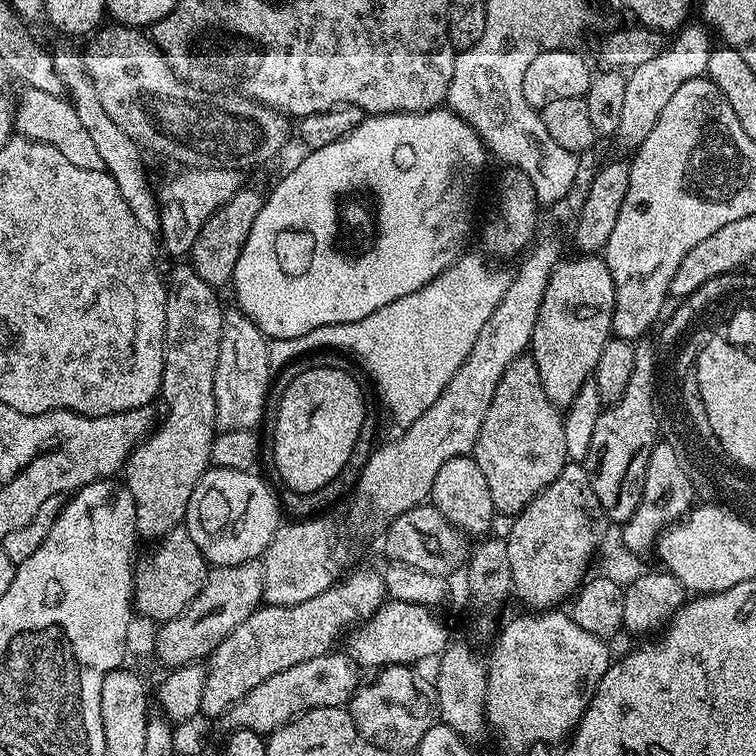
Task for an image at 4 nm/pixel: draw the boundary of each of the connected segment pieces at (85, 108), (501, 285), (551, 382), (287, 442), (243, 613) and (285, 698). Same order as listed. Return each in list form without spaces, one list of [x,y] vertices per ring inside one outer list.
[[[72,48],[55,49],[52,61],[58,70],[58,74],[64,79],[64,86],[67,95],[78,112],[79,121],[86,126],[87,133],[91,135],[95,149],[98,150],[102,161],[105,162],[104,171],[111,174],[114,182],[118,182],[118,191],[122,193],[122,198],[126,198],[126,206],[130,206],[130,214],[145,230],[155,233],[160,226],[160,205],[157,193],[152,192],[152,184],[148,181],[148,168],[144,165],[145,153],[139,144],[102,110],[102,102],[98,100],[98,90],[94,88],[94,82],[84,65],[84,57],[79,51]]]
[[[461,255],[438,278],[422,286],[422,290],[414,290],[358,322],[322,326],[298,338],[269,339],[270,366],[280,370],[303,352],[316,352],[319,348],[353,352],[376,383],[393,418],[400,426],[414,423],[438,402],[444,387],[466,362],[482,326],[489,321],[508,288],[509,273],[500,268],[487,268],[480,257],[468,255]]]
[[[572,254],[572,257],[561,259],[557,264],[553,273],[550,274],[550,280],[546,286],[546,292],[542,297],[542,306],[538,309],[537,321],[534,324],[533,336],[530,345],[530,355],[534,363],[538,366],[538,374],[542,374],[542,388],[546,390],[546,396],[550,398],[550,402],[554,402],[557,408],[567,409],[569,404],[574,402],[574,398],[578,398],[578,390],[582,390],[593,379],[596,367],[598,366],[598,358],[602,354],[602,350],[606,346],[606,342],[613,335],[612,331],[612,315],[614,314],[614,306],[616,305],[616,291],[614,290],[614,278],[610,278],[610,270],[606,266],[603,255],[600,254]]]
[[[308,368],[287,385],[283,385],[280,402],[275,405],[274,434],[272,435],[272,464],[287,491],[297,494],[319,493],[346,466],[354,442],[365,431],[364,392],[348,372],[340,368]]]
[[[255,560],[241,564],[225,564],[209,571],[204,588],[192,600],[190,606],[173,620],[163,621],[156,634],[155,659],[168,664],[169,669],[181,668],[183,664],[194,664],[212,655],[222,641],[228,637],[250,614],[261,607],[264,599],[264,566]]]
[[[331,652],[312,658],[290,667],[289,670],[274,674],[273,677],[256,686],[246,699],[240,700],[225,713],[224,722],[227,722],[227,727],[254,729],[260,735],[266,736],[284,724],[288,724],[302,712],[345,705],[360,686],[361,671],[359,665],[350,656],[342,652],[338,653]]]

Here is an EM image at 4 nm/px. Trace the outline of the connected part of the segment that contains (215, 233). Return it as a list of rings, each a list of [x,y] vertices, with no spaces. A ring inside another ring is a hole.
[[[248,186],[230,198],[230,202],[222,205],[202,226],[198,238],[194,238],[194,246],[190,253],[190,267],[211,288],[223,289],[222,286],[231,285],[234,266],[238,262],[238,254],[242,254],[242,246],[246,246],[246,238],[250,238],[250,229],[254,227],[254,218],[258,218],[258,210],[262,210],[265,197],[259,196]]]

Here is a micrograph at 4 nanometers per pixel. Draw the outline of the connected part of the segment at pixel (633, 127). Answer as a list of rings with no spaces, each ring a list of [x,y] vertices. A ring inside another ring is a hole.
[[[703,23],[691,24],[681,27],[665,43],[658,58],[653,58],[651,62],[645,62],[644,65],[633,68],[627,73],[626,94],[622,97],[622,115],[618,118],[615,139],[620,140],[629,150],[638,148],[646,140],[646,134],[654,130],[658,118],[662,115],[662,109],[669,104],[670,98],[674,98],[675,92],[685,82],[707,73],[714,40]]]

